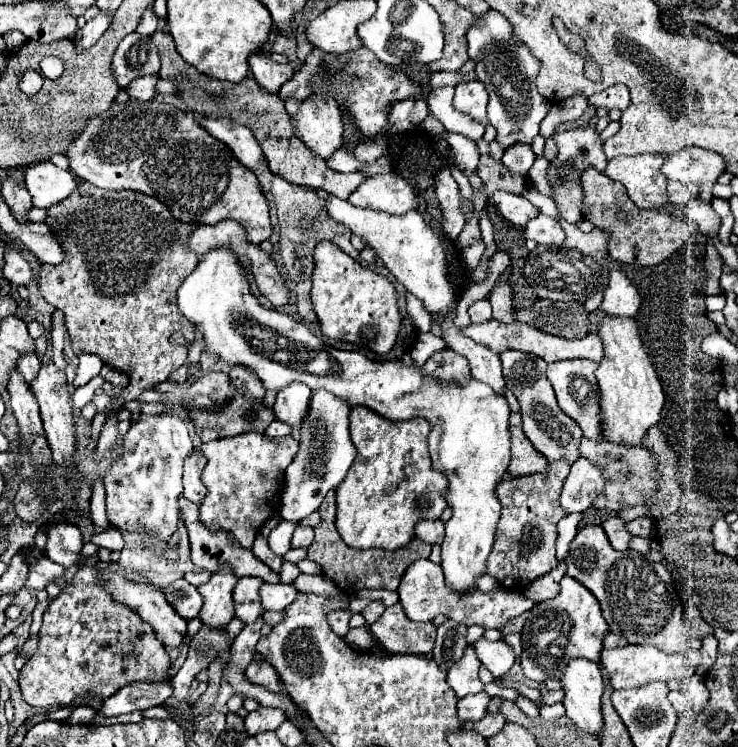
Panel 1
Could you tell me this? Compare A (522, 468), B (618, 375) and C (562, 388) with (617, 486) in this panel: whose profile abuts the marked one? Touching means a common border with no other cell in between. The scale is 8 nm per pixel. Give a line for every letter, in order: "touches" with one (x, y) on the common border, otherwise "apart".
A: apart
B: touches (622, 444)
C: touches (593, 439)

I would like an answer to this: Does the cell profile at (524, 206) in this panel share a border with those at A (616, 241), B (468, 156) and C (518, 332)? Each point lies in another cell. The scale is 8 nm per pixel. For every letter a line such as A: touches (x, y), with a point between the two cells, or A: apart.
A: apart
B: apart
C: apart

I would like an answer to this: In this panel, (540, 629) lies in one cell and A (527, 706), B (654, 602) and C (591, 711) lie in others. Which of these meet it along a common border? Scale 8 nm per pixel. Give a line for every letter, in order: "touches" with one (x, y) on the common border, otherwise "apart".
A: apart
B: touches (593, 596)
C: touches (577, 657)

